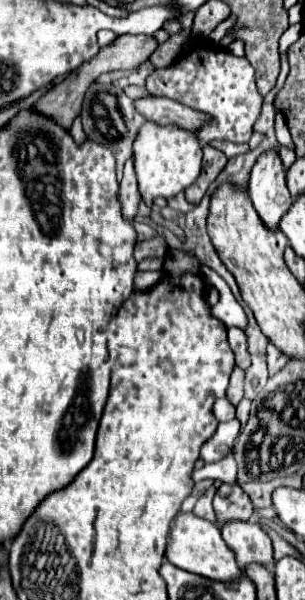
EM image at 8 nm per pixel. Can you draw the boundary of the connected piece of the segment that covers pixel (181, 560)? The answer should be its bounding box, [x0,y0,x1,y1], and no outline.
[166,513,244,583]

